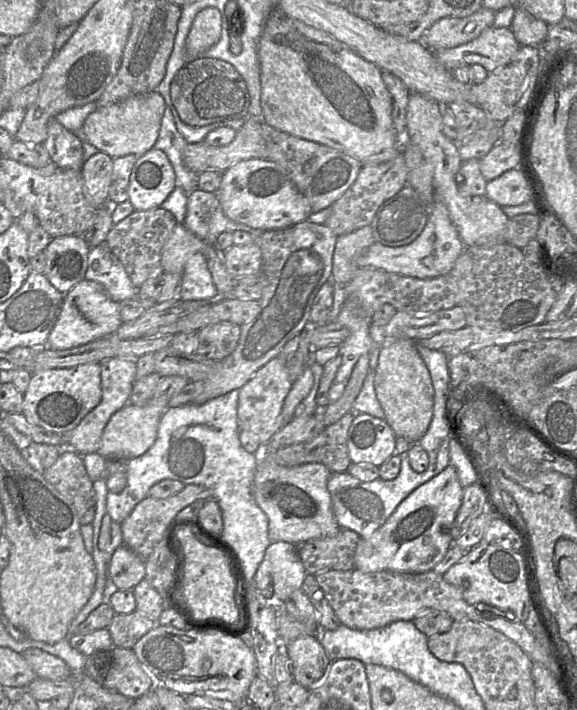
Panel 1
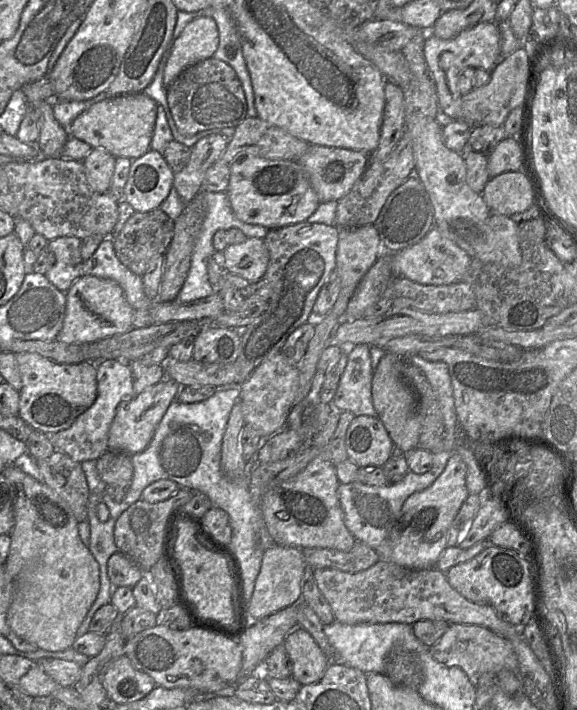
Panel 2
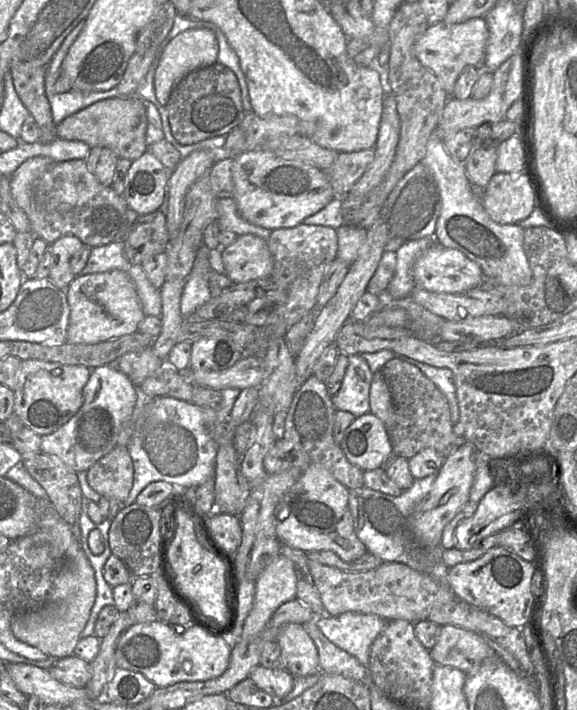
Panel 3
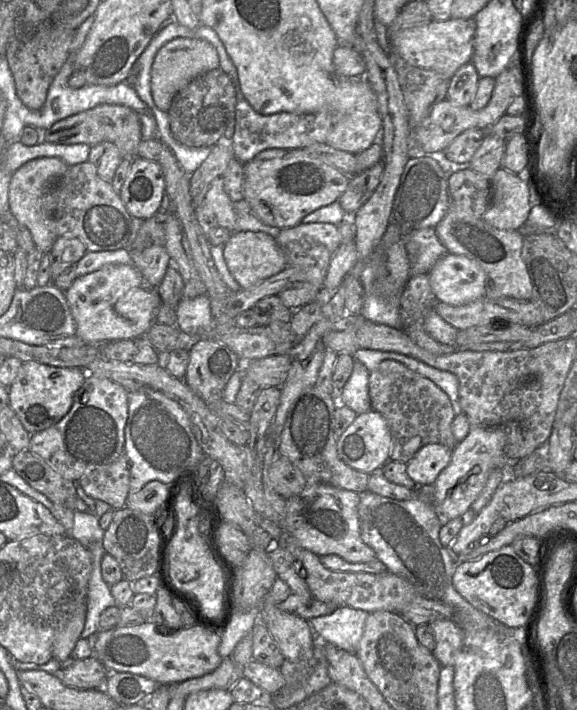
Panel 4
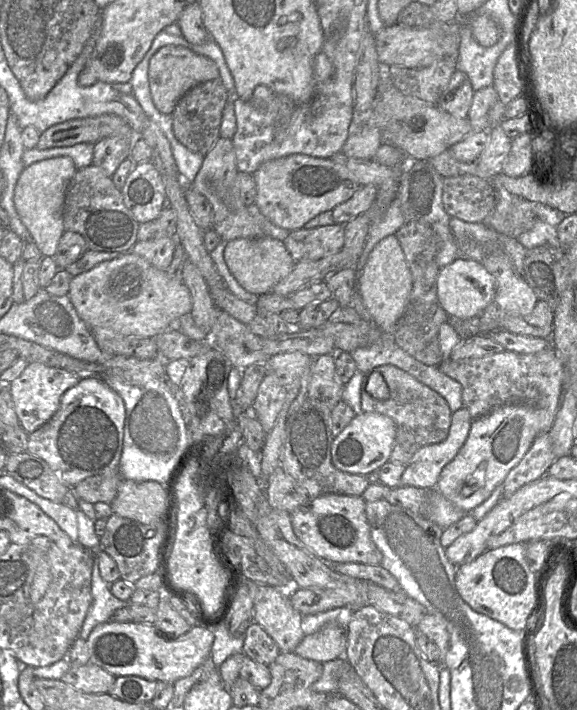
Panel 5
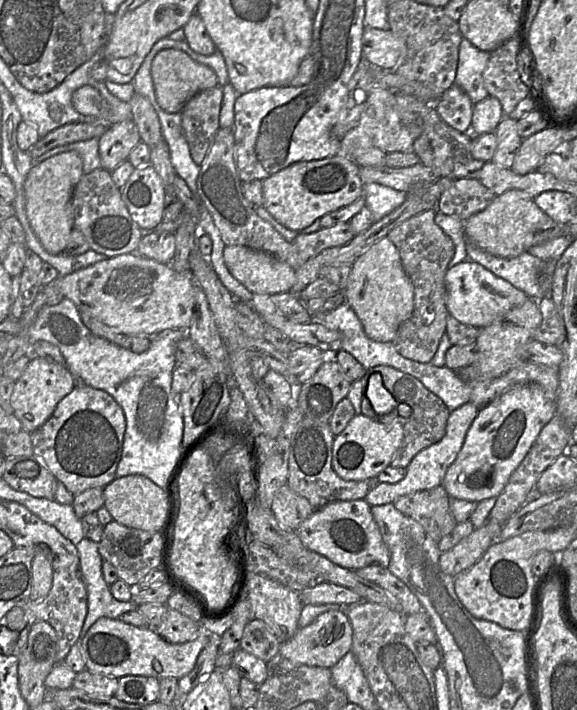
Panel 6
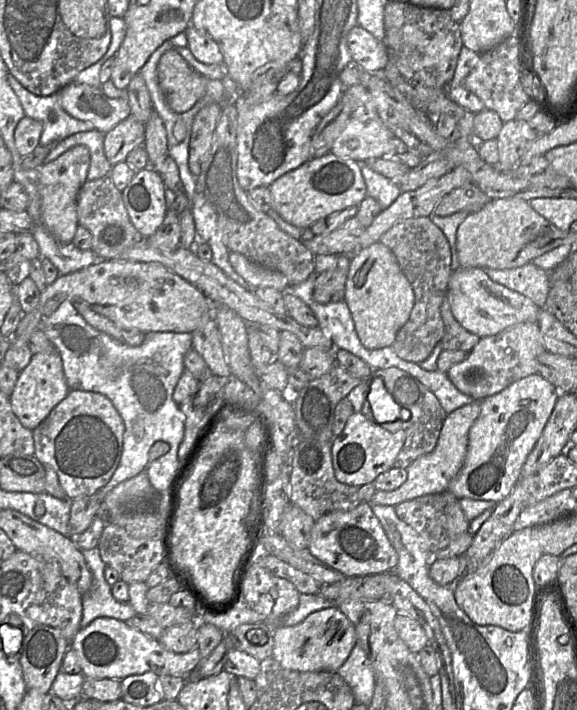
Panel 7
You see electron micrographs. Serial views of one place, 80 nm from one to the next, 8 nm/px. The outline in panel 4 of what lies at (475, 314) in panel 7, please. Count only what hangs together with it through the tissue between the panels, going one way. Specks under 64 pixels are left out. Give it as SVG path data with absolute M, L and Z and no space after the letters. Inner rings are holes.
M447 253L428 273L437 301L460 306L486 295L487 279L482 267L463 255Z

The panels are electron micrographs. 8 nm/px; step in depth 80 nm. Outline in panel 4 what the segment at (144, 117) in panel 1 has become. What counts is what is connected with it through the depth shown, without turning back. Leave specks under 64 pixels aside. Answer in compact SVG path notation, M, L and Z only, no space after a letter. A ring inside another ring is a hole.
M102 104L80 112L53 124L42 132L42 140L56 144L88 144L101 142L114 143L124 158L135 158L139 143L142 140L139 117L132 109L113 104Z

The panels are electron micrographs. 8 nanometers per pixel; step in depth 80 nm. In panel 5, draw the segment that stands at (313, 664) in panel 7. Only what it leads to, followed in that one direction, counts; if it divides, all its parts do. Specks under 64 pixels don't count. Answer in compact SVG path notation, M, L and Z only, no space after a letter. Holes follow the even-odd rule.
M328 623L313 634L305 635L294 653L320 663L344 656L347 648L347 630L336 623Z

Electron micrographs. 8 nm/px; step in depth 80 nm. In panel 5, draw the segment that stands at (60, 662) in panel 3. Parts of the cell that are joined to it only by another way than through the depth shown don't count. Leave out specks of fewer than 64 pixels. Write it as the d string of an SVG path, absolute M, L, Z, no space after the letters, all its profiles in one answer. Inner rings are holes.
M87 663L79 667L71 665L60 680L85 693L105 694L113 686L115 679L103 668Z

